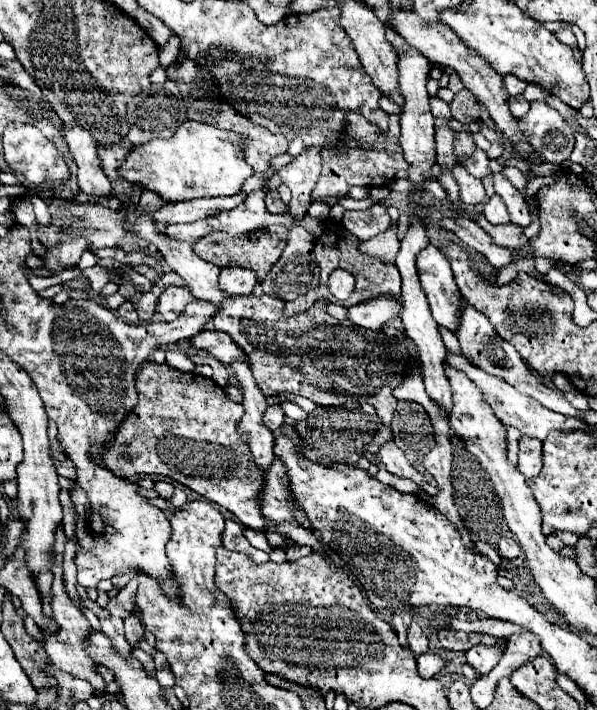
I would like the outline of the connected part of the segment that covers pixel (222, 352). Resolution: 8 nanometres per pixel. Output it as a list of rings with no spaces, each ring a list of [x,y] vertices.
[[[203,329],[199,335],[195,335],[191,339],[191,347],[195,349],[205,349],[209,351],[213,357],[217,357],[221,363],[229,363],[237,357],[245,359],[245,353],[237,347],[237,343],[233,343],[233,339],[229,339],[229,335],[221,333],[221,331],[209,331]]]

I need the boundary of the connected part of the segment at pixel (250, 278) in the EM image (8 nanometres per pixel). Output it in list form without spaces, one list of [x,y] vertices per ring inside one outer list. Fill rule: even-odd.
[[[249,267],[221,269],[221,289],[229,291],[231,295],[251,295],[257,283],[257,273]]]

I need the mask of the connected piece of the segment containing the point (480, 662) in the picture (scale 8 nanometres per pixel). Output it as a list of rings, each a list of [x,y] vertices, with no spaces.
[[[475,645],[465,653],[465,657],[467,663],[471,663],[479,671],[479,675],[487,675],[499,663],[503,651],[503,645]]]

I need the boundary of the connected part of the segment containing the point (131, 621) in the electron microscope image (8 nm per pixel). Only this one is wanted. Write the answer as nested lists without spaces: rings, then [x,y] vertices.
[[[131,615],[131,617],[125,619],[125,637],[127,637],[127,641],[131,645],[147,649],[151,653],[151,645],[147,645],[147,641],[143,637],[143,629],[141,629],[141,625],[139,625],[139,621],[137,621],[135,615]]]

